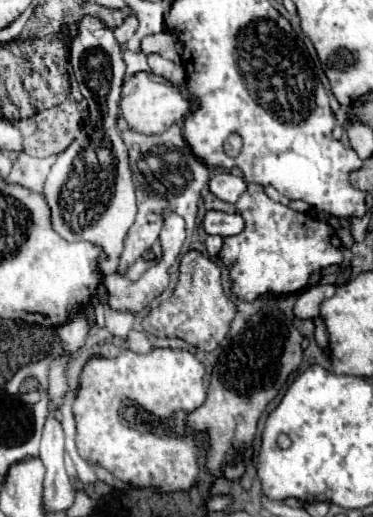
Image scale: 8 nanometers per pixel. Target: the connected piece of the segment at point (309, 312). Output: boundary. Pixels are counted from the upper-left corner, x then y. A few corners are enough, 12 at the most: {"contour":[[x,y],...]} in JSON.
{"contour":[[334,285],[304,289],[294,303],[298,319],[316,319]]}

